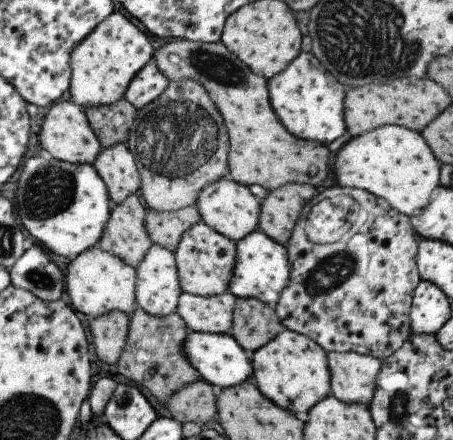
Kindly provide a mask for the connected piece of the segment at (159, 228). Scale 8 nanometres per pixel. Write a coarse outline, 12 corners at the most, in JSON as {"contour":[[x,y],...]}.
{"contour":[[194,206],[147,209],[152,244],[176,251],[182,233],[200,220]]}

